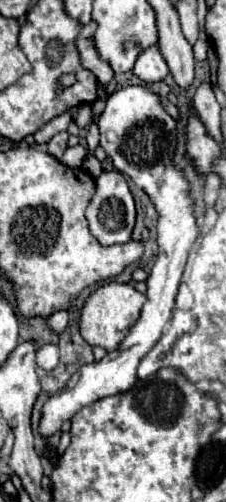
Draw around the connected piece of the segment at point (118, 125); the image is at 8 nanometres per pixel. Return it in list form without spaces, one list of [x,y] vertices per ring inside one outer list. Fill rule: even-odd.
[[[123,87],[107,97],[105,111],[99,117],[99,131],[101,131],[101,147],[105,149],[107,157],[111,157],[117,171],[129,175],[137,187],[141,187],[153,201],[157,213],[159,213],[159,225],[157,225],[157,241],[159,241],[159,255],[157,261],[149,273],[147,279],[147,291],[145,291],[145,305],[141,311],[139,321],[131,327],[129,335],[121,341],[121,345],[115,351],[109,351],[101,361],[93,361],[89,365],[83,365],[71,381],[59,389],[55,395],[51,395],[41,411],[41,421],[37,425],[37,431],[43,439],[55,435],[59,427],[69,421],[81,407],[95,403],[97,399],[125,393],[131,389],[131,385],[137,379],[137,367],[141,359],[153,349],[153,345],[163,335],[165,325],[173,317],[173,299],[185,269],[185,263],[189,259],[189,253],[193,249],[193,243],[199,235],[195,225],[195,215],[191,211],[191,197],[187,195],[187,181],[181,171],[173,167],[171,153],[173,153],[173,133],[175,133],[175,121],[165,113],[165,109],[159,103],[159,97],[143,87]],[[145,123],[155,123],[151,135],[143,135],[141,129]]]

